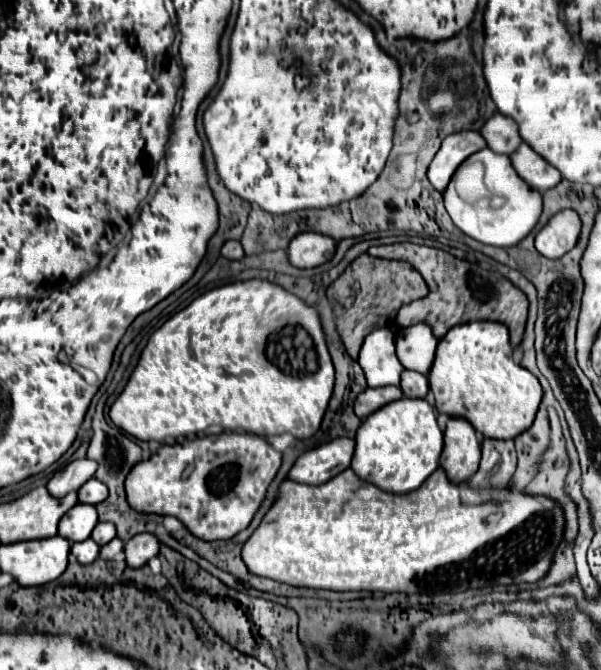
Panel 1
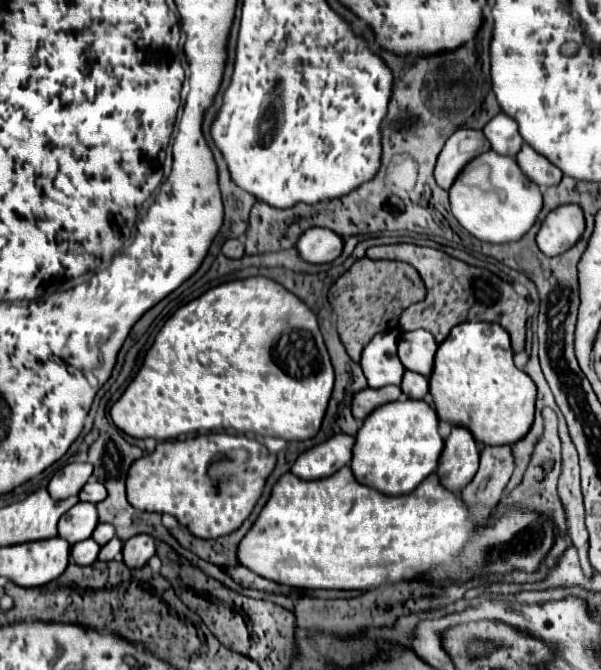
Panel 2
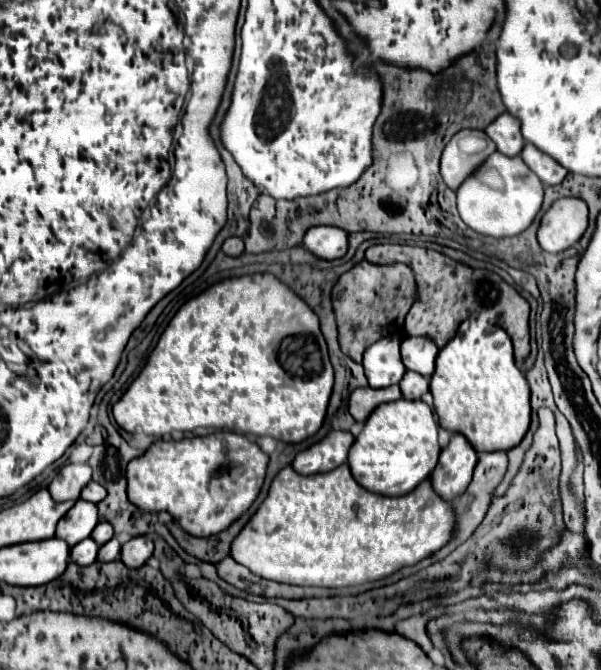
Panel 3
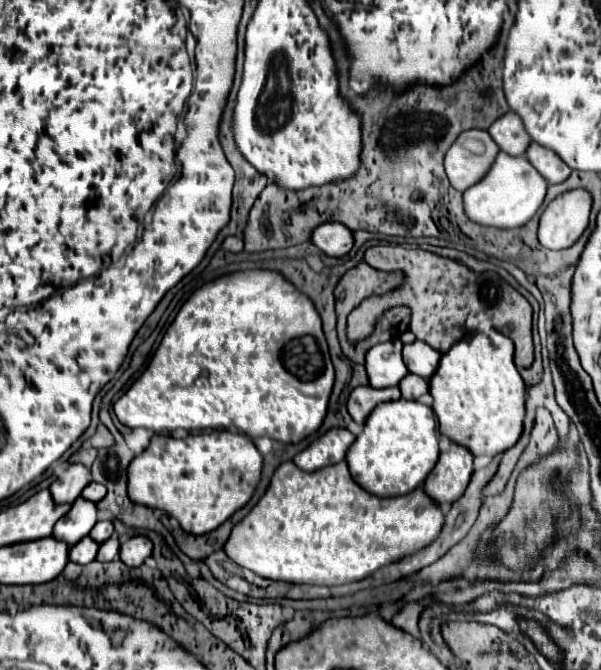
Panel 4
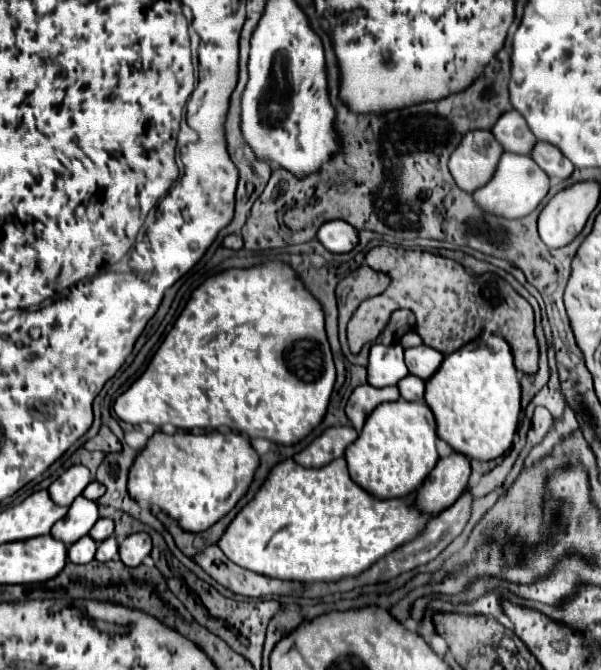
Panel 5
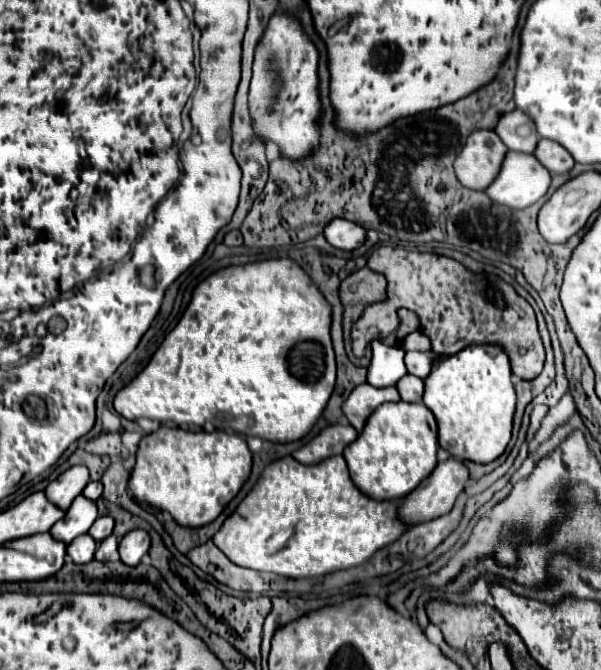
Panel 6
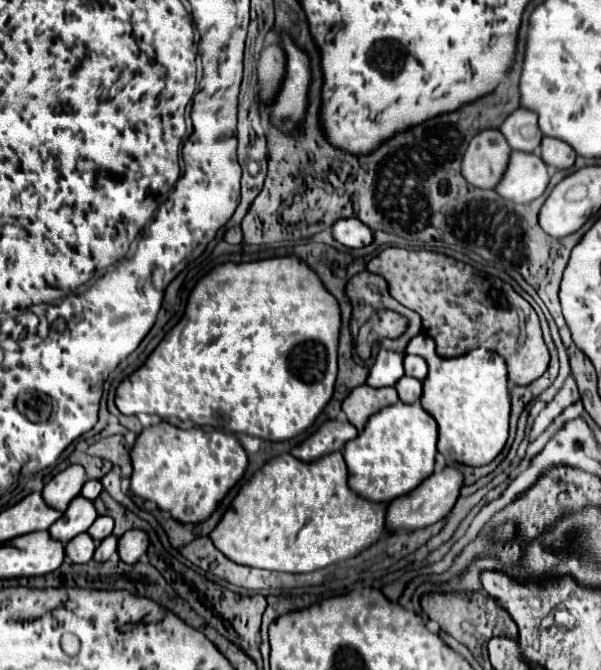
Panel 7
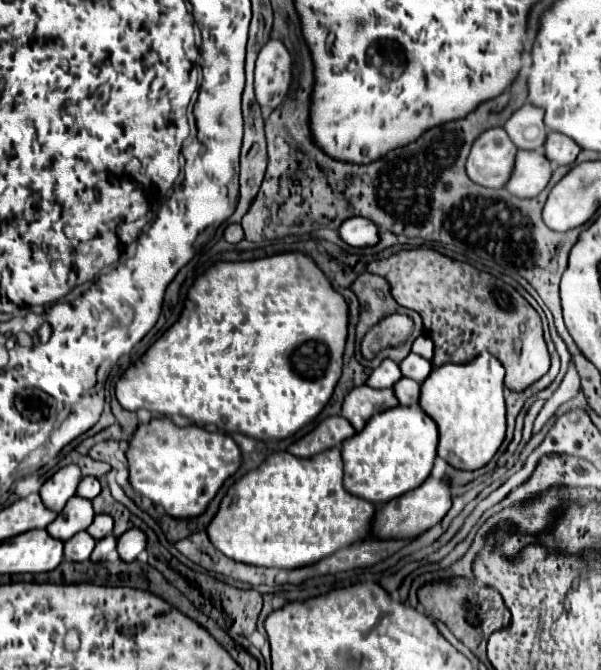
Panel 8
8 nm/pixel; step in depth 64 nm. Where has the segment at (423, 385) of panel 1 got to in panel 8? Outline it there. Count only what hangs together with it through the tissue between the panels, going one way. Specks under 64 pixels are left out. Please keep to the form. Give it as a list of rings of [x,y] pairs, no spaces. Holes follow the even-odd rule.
[[[400,378],[394,384],[394,392],[398,396],[398,402],[402,406],[410,406],[410,404],[418,404],[420,398],[420,384],[410,380],[410,378]]]

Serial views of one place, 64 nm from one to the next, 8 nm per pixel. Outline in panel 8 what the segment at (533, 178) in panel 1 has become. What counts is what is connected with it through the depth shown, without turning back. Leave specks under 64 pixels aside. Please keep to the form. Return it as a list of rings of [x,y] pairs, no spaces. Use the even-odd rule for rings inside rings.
[[[556,132],[548,134],[544,144],[544,154],[550,162],[558,166],[570,166],[574,164],[578,152],[580,148],[574,142],[570,142],[570,138],[564,138],[564,134],[556,134]]]

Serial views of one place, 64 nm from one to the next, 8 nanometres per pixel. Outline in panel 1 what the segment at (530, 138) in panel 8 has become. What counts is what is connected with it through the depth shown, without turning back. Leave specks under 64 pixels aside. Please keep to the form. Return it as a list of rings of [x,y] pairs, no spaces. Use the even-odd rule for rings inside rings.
[[[500,112],[486,120],[486,124],[480,128],[480,134],[484,136],[488,148],[498,154],[512,154],[522,142],[516,122],[508,116],[502,116]]]

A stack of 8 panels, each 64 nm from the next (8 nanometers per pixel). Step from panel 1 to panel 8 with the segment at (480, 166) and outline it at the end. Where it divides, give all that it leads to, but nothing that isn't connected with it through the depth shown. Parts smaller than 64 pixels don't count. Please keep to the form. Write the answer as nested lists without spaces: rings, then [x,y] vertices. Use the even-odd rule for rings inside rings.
[[[518,150],[514,170],[506,182],[506,190],[516,198],[536,198],[550,182],[552,168],[540,150]]]

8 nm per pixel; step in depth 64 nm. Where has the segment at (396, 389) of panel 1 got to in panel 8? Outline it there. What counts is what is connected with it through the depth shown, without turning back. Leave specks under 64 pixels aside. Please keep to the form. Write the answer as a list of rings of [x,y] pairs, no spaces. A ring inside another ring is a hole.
[[[358,386],[354,388],[342,404],[342,416],[360,432],[366,422],[370,420],[370,416],[394,408],[398,406],[398,398],[394,394],[392,388],[384,388],[384,390],[376,390],[370,386]]]

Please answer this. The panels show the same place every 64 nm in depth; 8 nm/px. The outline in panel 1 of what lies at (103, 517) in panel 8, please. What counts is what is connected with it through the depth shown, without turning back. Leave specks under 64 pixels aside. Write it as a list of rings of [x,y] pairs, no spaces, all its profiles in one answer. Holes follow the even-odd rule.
[[[98,522],[96,528],[92,530],[90,538],[94,538],[98,542],[98,546],[108,544],[112,538],[116,538],[116,526],[112,522]]]

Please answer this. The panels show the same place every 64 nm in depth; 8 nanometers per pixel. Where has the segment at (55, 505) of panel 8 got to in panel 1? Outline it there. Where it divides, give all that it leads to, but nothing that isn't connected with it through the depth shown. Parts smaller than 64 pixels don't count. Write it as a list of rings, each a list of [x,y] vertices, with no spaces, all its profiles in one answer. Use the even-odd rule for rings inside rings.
[[[82,458],[82,460],[74,460],[70,462],[64,470],[58,470],[50,482],[48,482],[48,492],[56,498],[72,492],[72,490],[78,490],[84,482],[88,482],[94,472],[98,470],[98,464],[90,458]]]

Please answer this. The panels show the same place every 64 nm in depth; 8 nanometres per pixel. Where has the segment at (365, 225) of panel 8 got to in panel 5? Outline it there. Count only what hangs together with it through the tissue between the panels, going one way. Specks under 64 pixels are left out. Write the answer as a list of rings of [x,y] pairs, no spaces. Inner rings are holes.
[[[332,220],[332,222],[326,222],[324,226],[320,226],[316,238],[320,240],[320,244],[326,250],[330,250],[334,254],[350,252],[358,244],[358,232],[340,220]]]

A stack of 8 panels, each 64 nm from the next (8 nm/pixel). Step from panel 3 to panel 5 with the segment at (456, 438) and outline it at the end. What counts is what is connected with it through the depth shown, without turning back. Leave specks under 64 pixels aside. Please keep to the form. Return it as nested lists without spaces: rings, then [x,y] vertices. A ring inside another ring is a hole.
[[[452,452],[440,458],[434,470],[428,474],[420,490],[416,492],[416,504],[420,510],[440,514],[466,490],[470,478],[470,460],[460,452]]]

